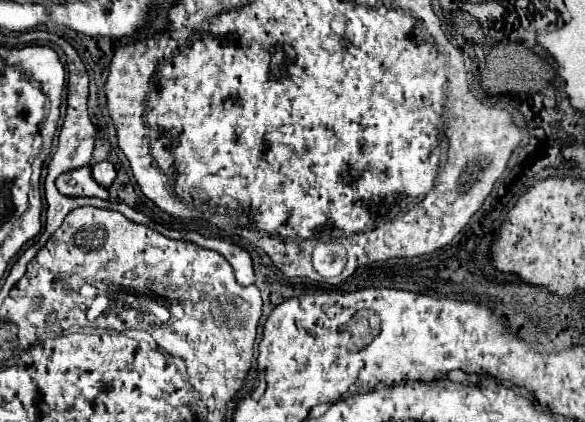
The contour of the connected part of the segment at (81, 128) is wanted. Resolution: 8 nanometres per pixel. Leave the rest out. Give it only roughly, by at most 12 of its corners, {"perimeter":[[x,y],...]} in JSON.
{"perimeter":[[54,33],[68,65],[68,113],[52,163],[88,165],[96,127],[88,117],[88,75],[70,43]]}

